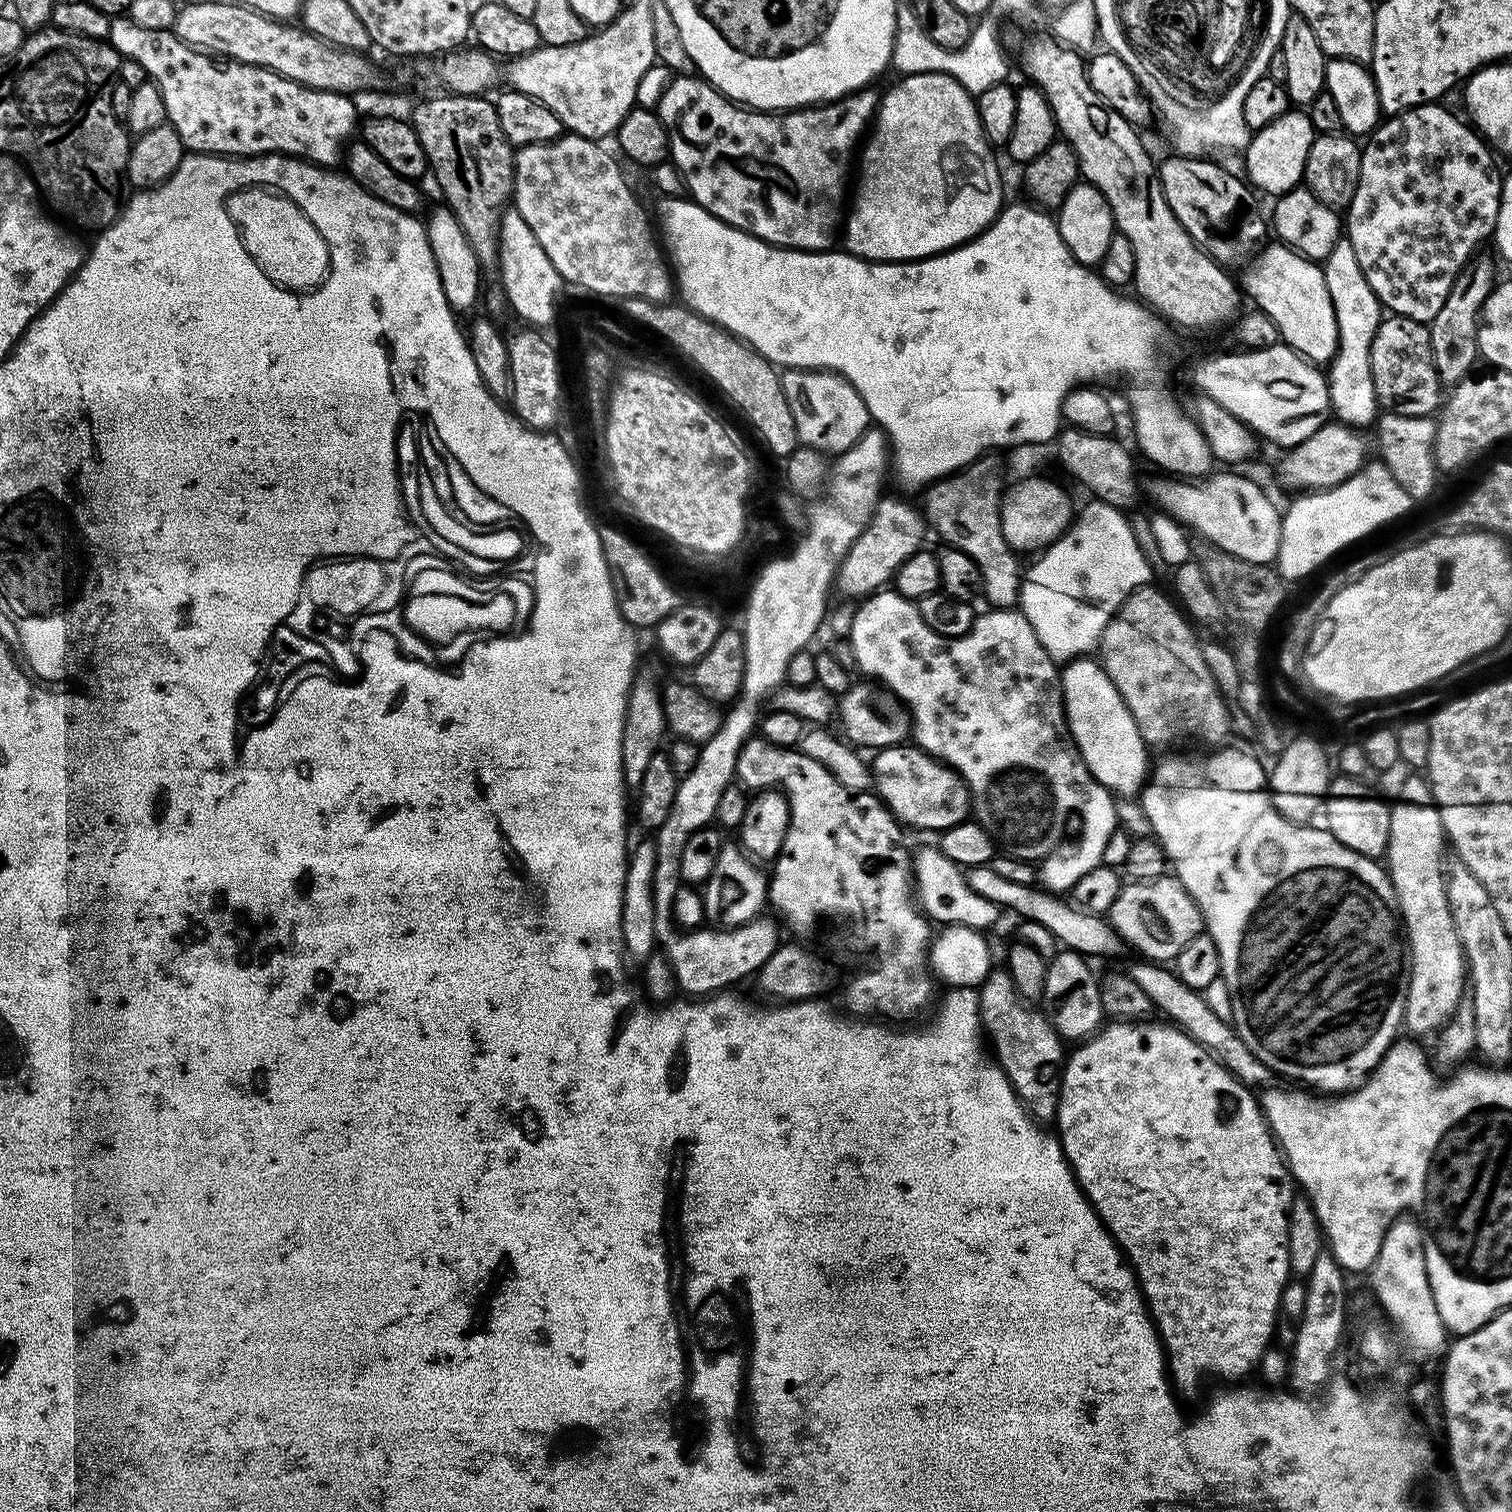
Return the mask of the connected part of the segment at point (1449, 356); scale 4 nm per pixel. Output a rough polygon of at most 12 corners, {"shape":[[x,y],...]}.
{"shape":[[1473,257],[1429,325],[1441,383],[1455,386],[1480,354],[1482,306],[1496,264]]}

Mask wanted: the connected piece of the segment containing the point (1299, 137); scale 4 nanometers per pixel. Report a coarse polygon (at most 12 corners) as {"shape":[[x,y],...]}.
{"shape":[[1289,110],[1249,139],[1247,179],[1281,194],[1305,179],[1318,135]]}

